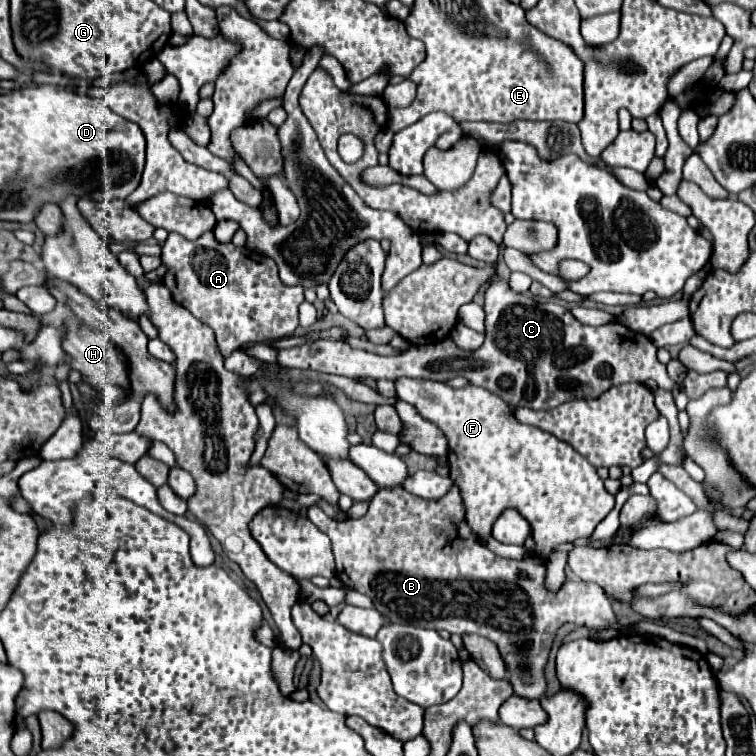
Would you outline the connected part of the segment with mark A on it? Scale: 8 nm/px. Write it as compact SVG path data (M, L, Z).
M171 232L163 244L161 262L167 268L161 282L177 304L213 328L223 358L247 344L289 338L299 324L297 308L305 300L303 286L285 286L279 280L277 264L263 254L219 244L213 232L205 232L193 242Z

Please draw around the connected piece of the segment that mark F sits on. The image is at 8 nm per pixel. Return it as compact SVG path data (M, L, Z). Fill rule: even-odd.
M399 378L395 380L397 396L417 408L421 416L433 422L449 440L451 468L449 478L461 488L463 502L467 508L467 524L485 542L491 536L493 522L505 508L517 508L519 514L531 524L535 548L533 554L541 560L549 560L549 554L567 542L591 536L595 526L613 510L615 498L605 490L603 480L597 476L595 468L579 456L569 444L561 442L549 432L535 426L527 426L515 420L511 408L495 394L485 388L467 384L465 388L451 388L445 382L435 382L427 378Z

